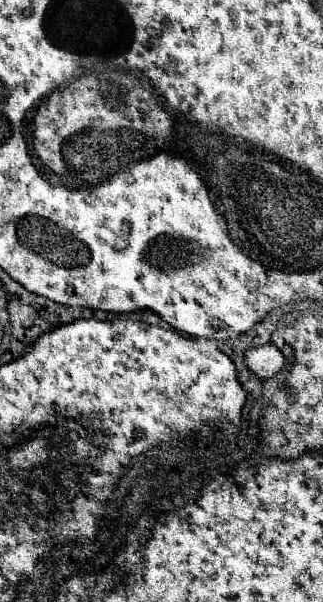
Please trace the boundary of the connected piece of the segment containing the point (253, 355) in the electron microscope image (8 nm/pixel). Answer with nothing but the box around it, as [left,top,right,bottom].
[244,343,284,379]

